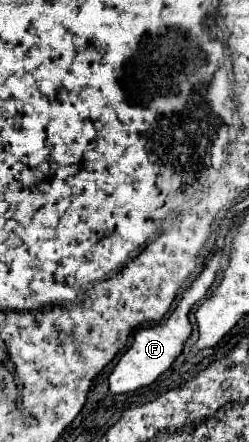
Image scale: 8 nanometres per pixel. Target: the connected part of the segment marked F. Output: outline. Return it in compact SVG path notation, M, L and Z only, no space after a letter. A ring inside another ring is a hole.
M222 253L214 254L207 261L206 268L196 277L190 288L184 292L182 300L178 302L176 310L172 312L172 316L168 320L164 320L162 324L156 324L152 328L142 328L134 334L132 346L120 356L114 372L110 374L110 392L112 394L128 394L128 392L136 392L144 386L150 386L160 374L164 374L172 366L172 362L182 352L182 344L186 342L186 338L192 332L192 326L190 326L190 320L188 320L190 308L206 296L206 292L208 292L217 275L216 272L220 269L221 258Z

